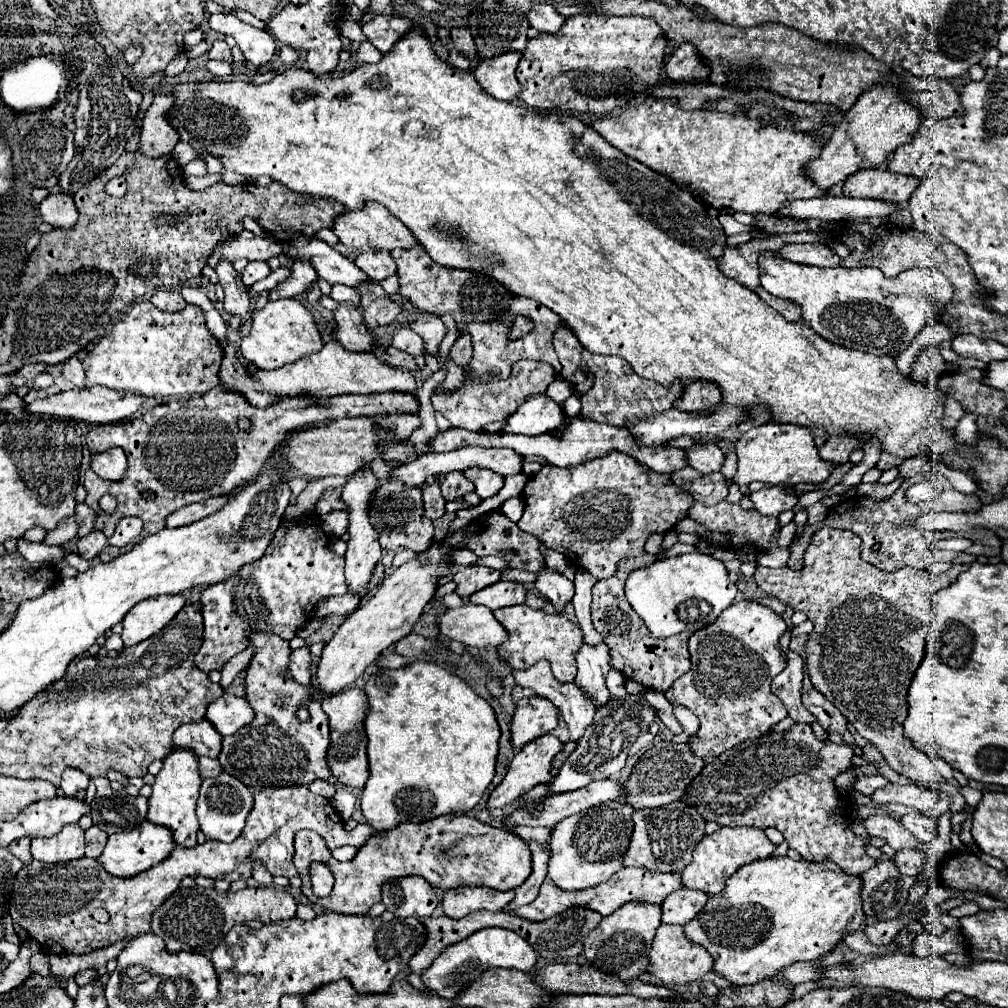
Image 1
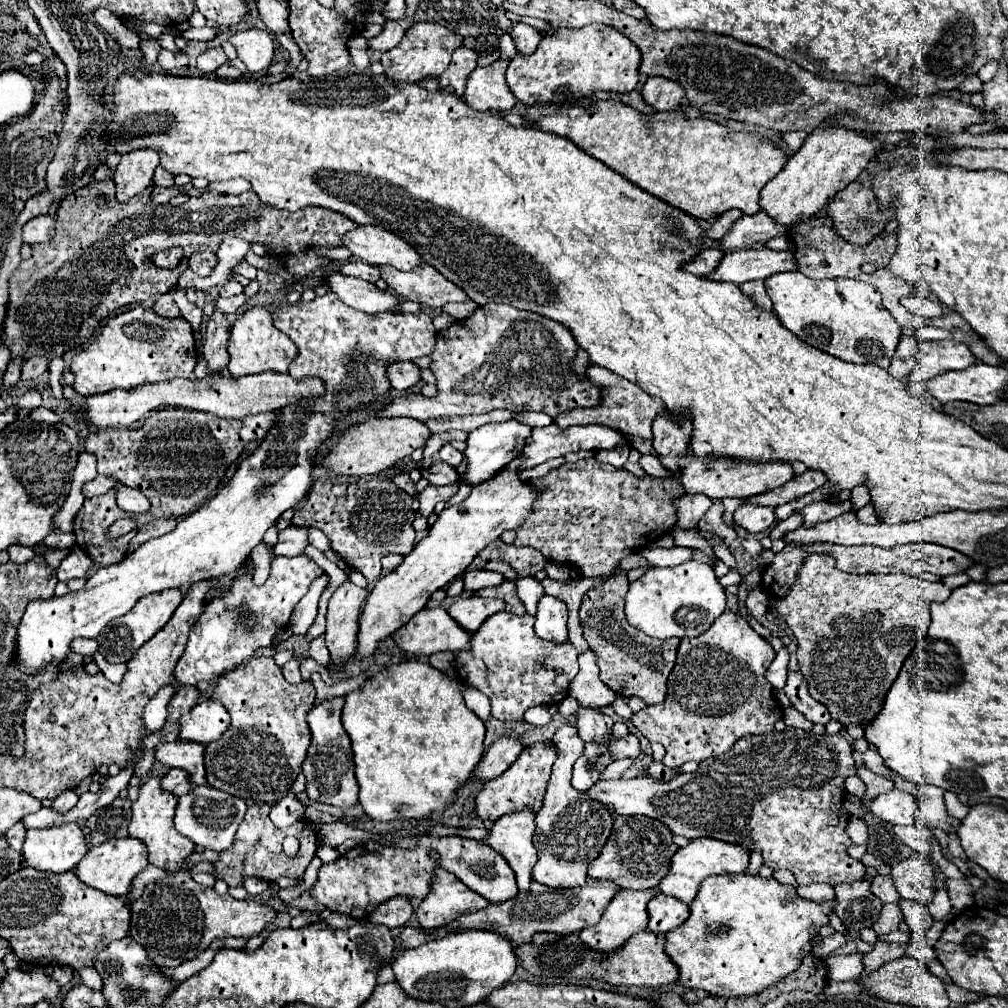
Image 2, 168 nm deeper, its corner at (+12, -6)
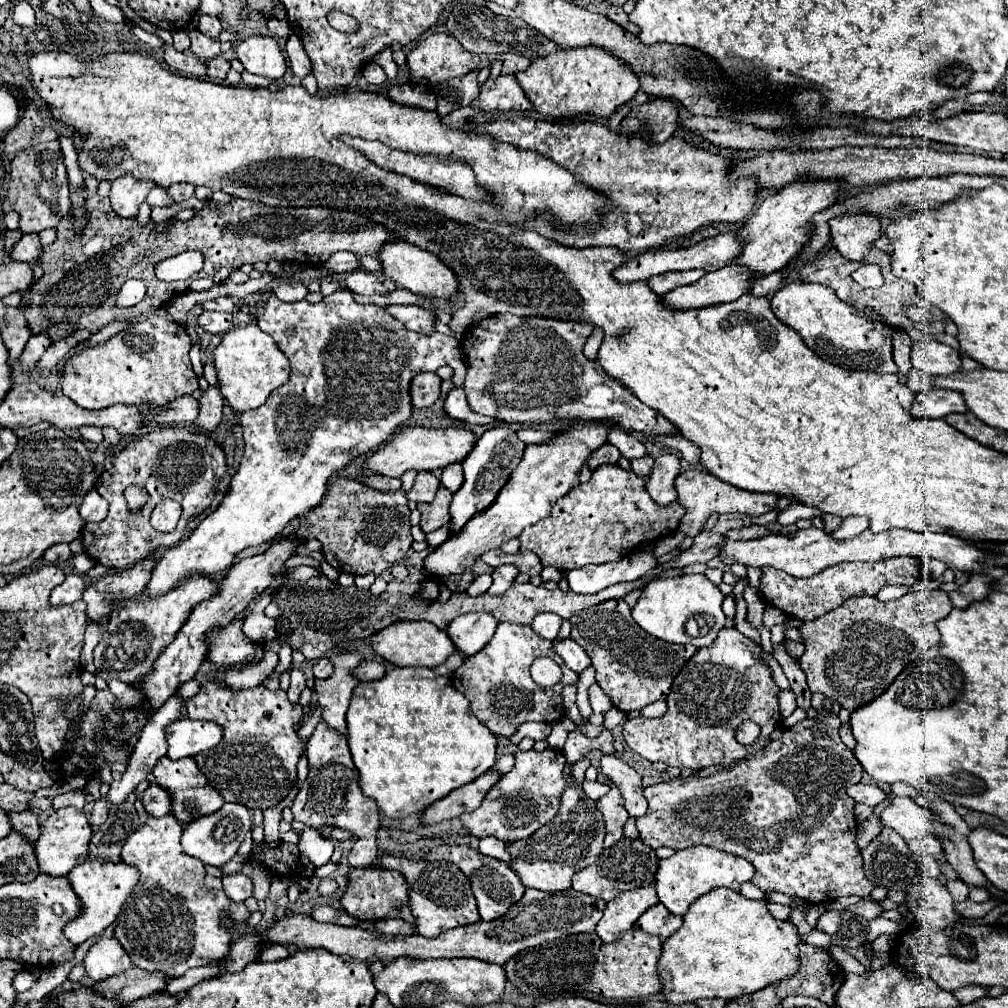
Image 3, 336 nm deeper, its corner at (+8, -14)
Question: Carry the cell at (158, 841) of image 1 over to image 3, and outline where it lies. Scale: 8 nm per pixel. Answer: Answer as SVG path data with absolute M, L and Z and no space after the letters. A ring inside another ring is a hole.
M88 860L88 862L76 866L76 870L72 870L72 874L68 874L68 880L80 900L80 914L64 926L64 936L70 942L74 942L74 946L80 946L88 938L104 932L118 918L118 914L120 914L126 898L134 890L138 878L140 878L138 870L124 862L114 864L108 860L106 862L104 860Z

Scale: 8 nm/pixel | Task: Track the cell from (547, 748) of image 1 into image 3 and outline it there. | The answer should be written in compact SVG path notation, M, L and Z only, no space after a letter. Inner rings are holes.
M546 748L542 752L516 752L514 758L514 768L500 776L496 786L492 786L492 790L484 796L480 808L460 816L460 822L474 838L494 836L504 842L516 842L532 836L540 826L548 824L558 814L560 794L564 794L566 788L562 778L564 754L560 750Z

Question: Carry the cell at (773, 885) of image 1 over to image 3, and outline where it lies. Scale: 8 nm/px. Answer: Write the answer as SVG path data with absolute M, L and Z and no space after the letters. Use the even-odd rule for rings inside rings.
M712 890L700 896L684 914L684 924L676 934L662 942L662 956L658 960L658 976L662 992L668 1002L696 1002L702 998L734 1000L742 994L752 994L770 986L776 980L788 978L798 970L798 932L788 920L774 920L766 908L766 900L748 900L736 890Z

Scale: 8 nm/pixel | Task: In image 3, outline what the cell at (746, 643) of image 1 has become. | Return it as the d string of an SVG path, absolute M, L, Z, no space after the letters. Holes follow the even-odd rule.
M726 628L726 630L720 630L720 634L710 646L700 648L698 654L694 654L682 666L668 694L668 712L660 718L638 716L638 718L626 720L622 726L622 736L624 736L626 746L632 752L640 754L642 758L650 762L664 762L666 766L690 768L694 772L708 768L708 766L732 764L764 748L770 742L768 736L776 730L776 726L782 720L780 710L778 710L778 692L780 688L774 684L768 666L760 658L760 648L752 640L748 640L744 634L740 634L738 630ZM744 720L754 720L762 728L758 740L752 746L742 746L734 738L738 724Z

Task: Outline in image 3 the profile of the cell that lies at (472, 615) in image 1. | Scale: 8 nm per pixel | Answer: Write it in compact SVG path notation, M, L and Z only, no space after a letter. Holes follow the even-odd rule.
M396 622L372 636L370 648L380 654L384 660L392 662L394 666L424 666L424 668L436 668L440 666L448 656L456 652L452 646L452 640L446 632L440 628L428 624L428 622Z

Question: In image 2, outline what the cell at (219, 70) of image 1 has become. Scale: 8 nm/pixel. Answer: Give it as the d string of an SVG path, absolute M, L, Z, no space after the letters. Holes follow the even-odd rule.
M225 63L224 66L220 66L212 76L216 76L216 80L236 80L236 78L240 76L240 72L234 70L228 63Z

